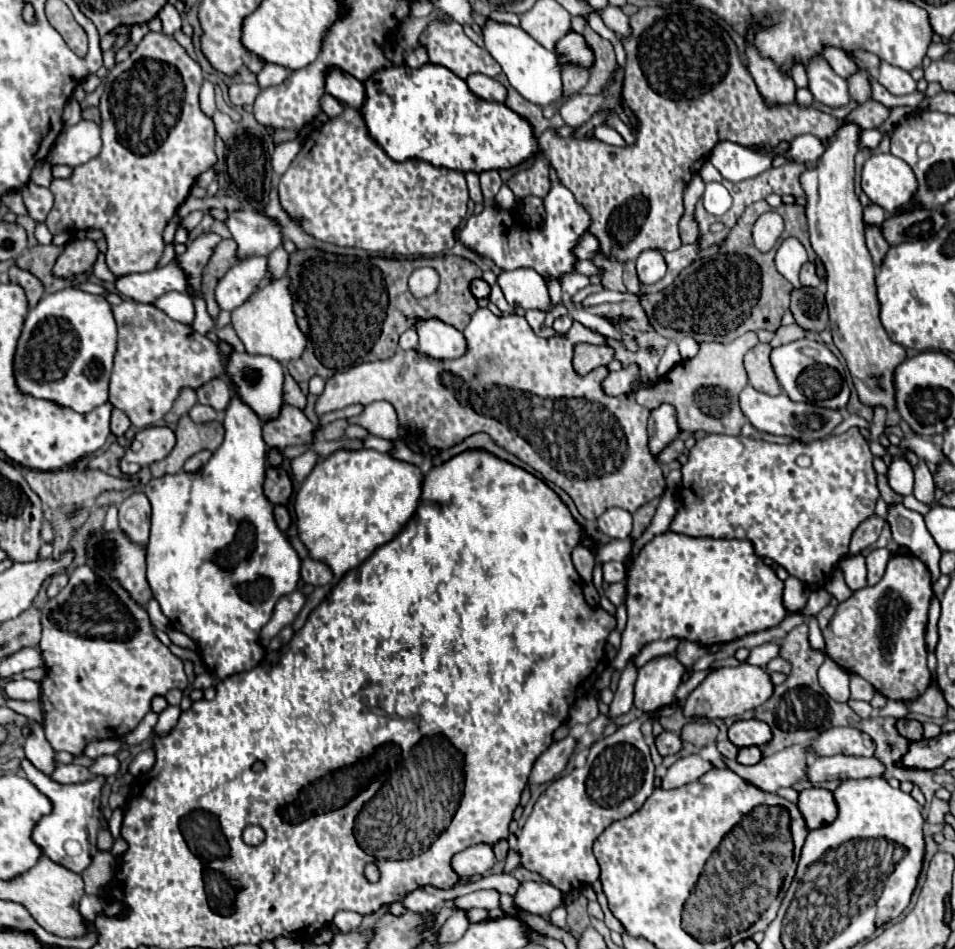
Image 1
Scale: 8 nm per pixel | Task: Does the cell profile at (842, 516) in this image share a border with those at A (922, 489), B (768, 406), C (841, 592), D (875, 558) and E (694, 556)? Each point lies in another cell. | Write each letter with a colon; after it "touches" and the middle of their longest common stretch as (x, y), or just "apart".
A: apart
B: touches (813, 441)
C: touches (828, 576)
D: apart
E: touches (720, 538)

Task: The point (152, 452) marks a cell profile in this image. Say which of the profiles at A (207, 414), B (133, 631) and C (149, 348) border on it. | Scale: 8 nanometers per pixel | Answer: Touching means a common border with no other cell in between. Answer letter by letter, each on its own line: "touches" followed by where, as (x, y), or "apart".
A: apart
B: apart
C: touches (147, 426)

